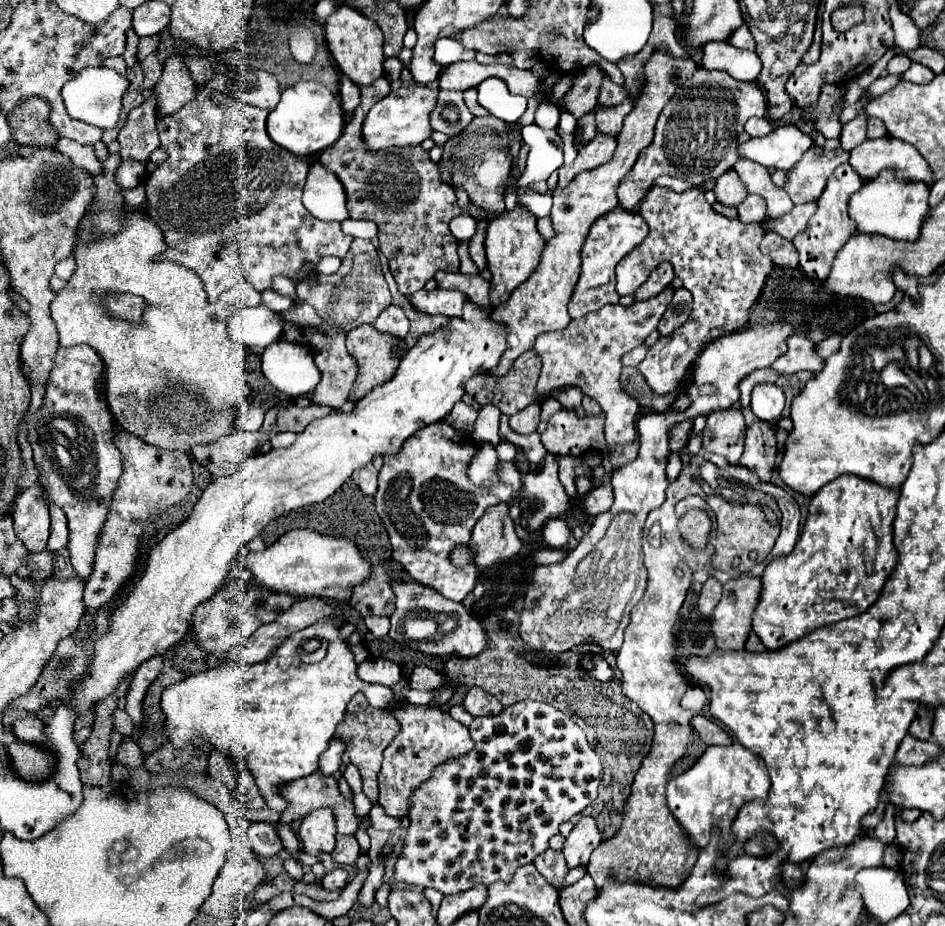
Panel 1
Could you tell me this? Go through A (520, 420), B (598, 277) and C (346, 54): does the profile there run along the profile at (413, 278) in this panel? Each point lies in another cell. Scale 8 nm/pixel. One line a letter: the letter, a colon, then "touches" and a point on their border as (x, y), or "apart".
A: apart
B: apart
C: touches (373, 83)

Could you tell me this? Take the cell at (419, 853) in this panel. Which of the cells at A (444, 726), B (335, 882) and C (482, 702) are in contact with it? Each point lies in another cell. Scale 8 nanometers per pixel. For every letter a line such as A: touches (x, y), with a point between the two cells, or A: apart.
A: touches (439, 765)
B: apart
C: touches (489, 716)

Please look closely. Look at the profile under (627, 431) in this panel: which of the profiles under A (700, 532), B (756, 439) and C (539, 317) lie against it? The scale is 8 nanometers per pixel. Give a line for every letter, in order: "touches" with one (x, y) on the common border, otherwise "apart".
A: apart
B: apart
C: touches (550, 331)

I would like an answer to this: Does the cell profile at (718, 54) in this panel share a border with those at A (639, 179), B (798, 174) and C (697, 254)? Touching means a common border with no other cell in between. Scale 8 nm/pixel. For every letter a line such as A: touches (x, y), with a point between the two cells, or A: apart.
A: touches (728, 74)
B: apart
C: apart

